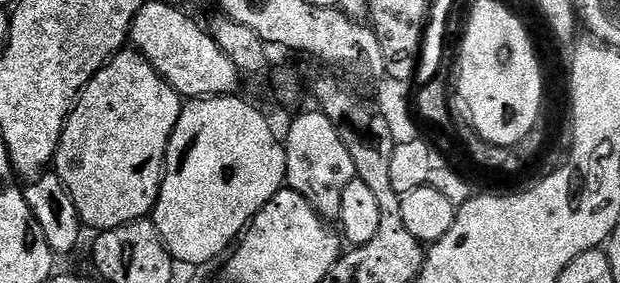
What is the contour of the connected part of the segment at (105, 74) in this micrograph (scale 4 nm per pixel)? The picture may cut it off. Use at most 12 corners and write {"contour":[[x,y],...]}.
{"contour":[[136,50],[78,95],[55,175],[86,229],[144,220],[183,97]]}

